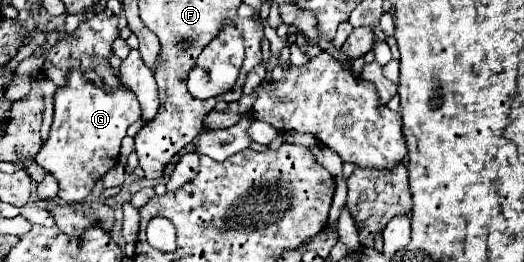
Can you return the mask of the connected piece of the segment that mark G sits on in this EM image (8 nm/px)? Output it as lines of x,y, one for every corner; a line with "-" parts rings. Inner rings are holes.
69,69
65,85
57,87
53,95
53,105
55,117
51,133
39,149
35,161
45,171
55,175
55,179
59,181
61,199
79,203
115,165
121,139
125,137
127,127
139,121
141,105
125,85
117,85
115,89
99,87
93,81
87,81
87,75
79,69

